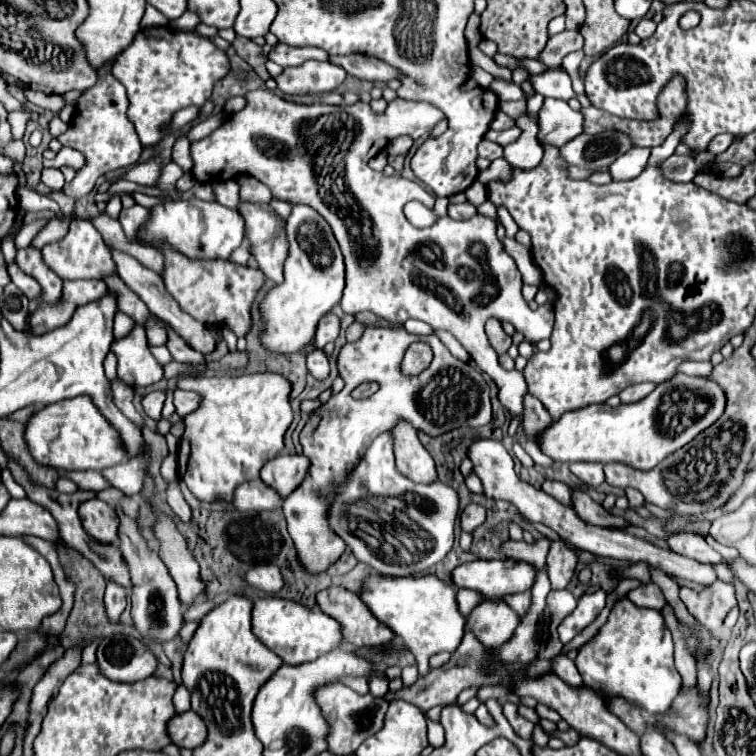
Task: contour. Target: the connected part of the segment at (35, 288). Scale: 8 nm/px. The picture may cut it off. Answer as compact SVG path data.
M15 262L8 263L8 273L10 273L12 281L16 283L16 287L20 287L20 289L26 293L26 297L28 297L28 299L36 299L36 297L40 297L40 295L42 295L40 285L38 285L30 275L22 273L22 269L18 269L18 265L16 265Z

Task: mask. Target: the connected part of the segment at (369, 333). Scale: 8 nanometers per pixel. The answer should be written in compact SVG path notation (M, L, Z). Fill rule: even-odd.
M366 327L358 341L346 343L340 349L338 371L346 385L326 405L320 405L306 421L300 433L300 443L304 455L310 459L310 469L304 477L304 483L284 499L288 533L294 539L302 567L312 575L332 567L346 551L346 543L328 525L328 505L322 495L330 489L332 481L342 481L346 477L346 473L362 459L370 447L370 441L378 437L378 433L392 429L398 419L410 421L416 431L422 431L430 437L442 435L456 427L482 427L492 419L488 395L490 389L484 377L476 367L452 357L452 353L436 335L418 337L410 335L404 327ZM414 341L428 343L432 347L434 359L420 375L408 377L402 375L400 361L408 345ZM362 381L378 381L378 395L372 395L364 401L352 399L352 389Z

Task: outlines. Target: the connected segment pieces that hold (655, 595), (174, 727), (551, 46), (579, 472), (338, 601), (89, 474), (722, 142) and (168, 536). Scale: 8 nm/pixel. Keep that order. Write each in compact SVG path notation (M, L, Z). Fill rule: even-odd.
M646 583L646 585L640 585L640 587L636 587L636 589L632 589L632 591L628 591L628 595L626 595L632 603L636 603L636 605L640 605L640 607L652 607L652 609L662 609L664 607L664 603L666 603L666 599L664 599L664 595L662 595L662 591L660 591L660 587L656 585L656 583Z
M186 711L172 717L168 729L172 743L176 743L178 747L196 749L198 745L202 745L202 741L206 741L206 723L194 711Z
M562 31L550 37L544 53L540 55L540 61L554 67L554 65L560 65L564 55L572 51L580 51L580 49L582 49L582 35L578 31Z
M570 463L570 471L588 485L598 487L604 483L604 465L600 463Z
M328 587L318 593L318 605L330 617L340 621L344 639L356 647L374 647L386 645L396 639L390 627L382 625L358 593L342 589L342 587Z
M58 471L62 477L68 477L72 479L78 489L88 489L88 491L100 491L100 489L106 489L110 487L108 481L98 473L98 471L76 471L76 473L64 473L64 471Z
M724 133L724 135L718 135L718 137L714 137L714 139L712 139L712 143L710 143L708 151L710 151L710 153L714 153L714 155L720 155L720 153L724 153L732 143L734 143L734 137Z
M166 515L158 517L156 535L162 543L160 557L178 585L180 601L190 605L198 595L204 593L204 585L200 581L200 567L192 553L186 549L186 539L178 533L170 517Z

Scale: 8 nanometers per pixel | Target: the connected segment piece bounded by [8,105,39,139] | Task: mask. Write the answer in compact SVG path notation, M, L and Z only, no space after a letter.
M24 105L24 111L12 111L8 115L10 119L10 125L12 125L12 137L14 139L22 139L24 137L24 131L26 131L26 121L28 119L38 120L39 114L33 111L30 111L26 105Z

